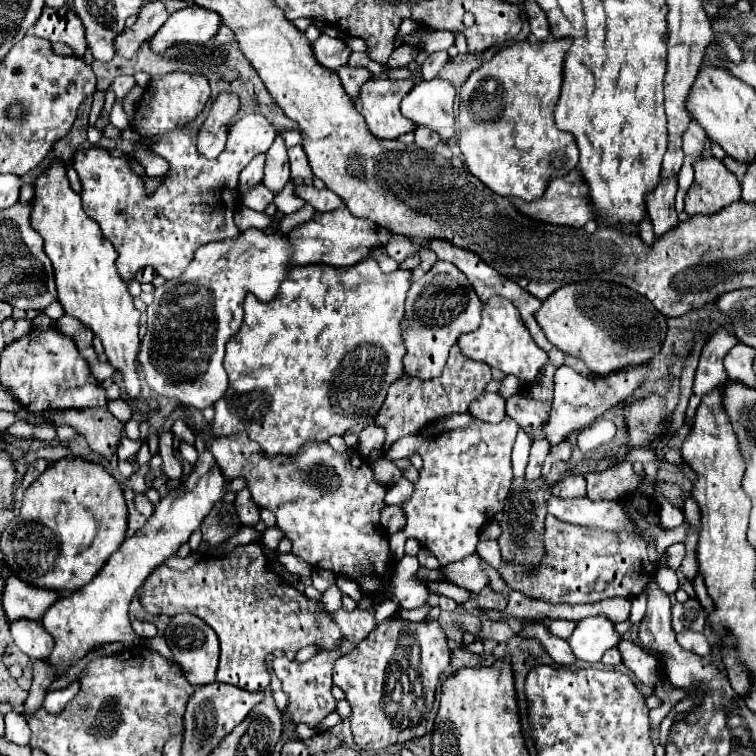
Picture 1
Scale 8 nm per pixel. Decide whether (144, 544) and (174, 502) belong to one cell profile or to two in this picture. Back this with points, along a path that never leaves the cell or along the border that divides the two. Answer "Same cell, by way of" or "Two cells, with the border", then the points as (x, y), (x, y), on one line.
Same cell, by way of (183, 527)

